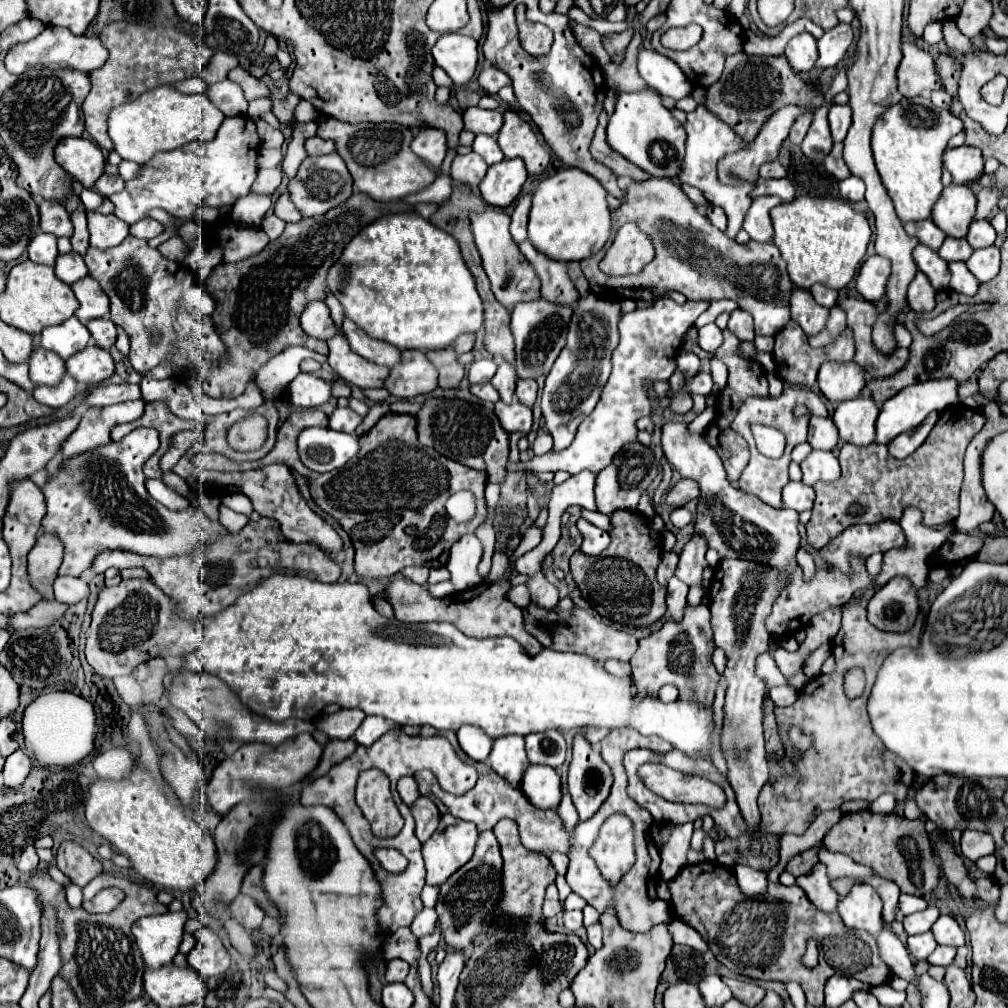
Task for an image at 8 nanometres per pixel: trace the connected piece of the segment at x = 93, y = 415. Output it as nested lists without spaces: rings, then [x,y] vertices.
[[[134,399],[134,401],[124,401],[116,403],[104,409],[86,409],[78,429],[68,435],[68,439],[62,443],[60,453],[62,461],[56,471],[64,465],[64,461],[94,451],[96,447],[104,447],[112,443],[110,439],[110,429],[118,423],[126,423],[126,417],[140,417],[144,413],[144,399]]]

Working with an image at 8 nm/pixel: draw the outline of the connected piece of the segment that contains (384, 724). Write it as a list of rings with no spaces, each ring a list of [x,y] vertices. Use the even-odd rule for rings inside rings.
[[[366,717],[364,721],[362,721],[362,725],[356,729],[356,733],[354,733],[354,741],[358,743],[358,745],[372,745],[374,741],[378,741],[386,731],[392,731],[392,729],[398,729],[398,725],[396,723],[392,723],[392,721],[388,721],[388,719],[380,719],[380,717]]]

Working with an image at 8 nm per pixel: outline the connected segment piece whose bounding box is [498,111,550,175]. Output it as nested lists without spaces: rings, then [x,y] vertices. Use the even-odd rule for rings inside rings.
[[[514,111],[504,113],[504,125],[498,133],[498,145],[508,159],[520,157],[526,163],[530,175],[540,175],[550,163],[550,153],[540,145],[532,127]]]

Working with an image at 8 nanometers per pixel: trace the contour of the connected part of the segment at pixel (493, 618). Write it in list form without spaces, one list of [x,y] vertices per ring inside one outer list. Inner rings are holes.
[[[392,579],[386,587],[386,601],[392,605],[394,609],[394,617],[398,621],[406,621],[406,623],[420,623],[420,621],[448,621],[452,625],[456,625],[464,635],[468,637],[476,637],[476,639],[484,639],[484,637],[502,637],[508,635],[512,639],[516,639],[526,651],[528,655],[538,655],[544,647],[538,643],[538,639],[534,639],[530,633],[526,633],[524,623],[522,623],[522,609],[516,607],[506,595],[510,591],[510,581],[508,579],[500,579],[496,583],[480,583],[472,589],[448,595],[444,599],[436,599],[430,595],[426,585],[416,585],[410,579]]]

